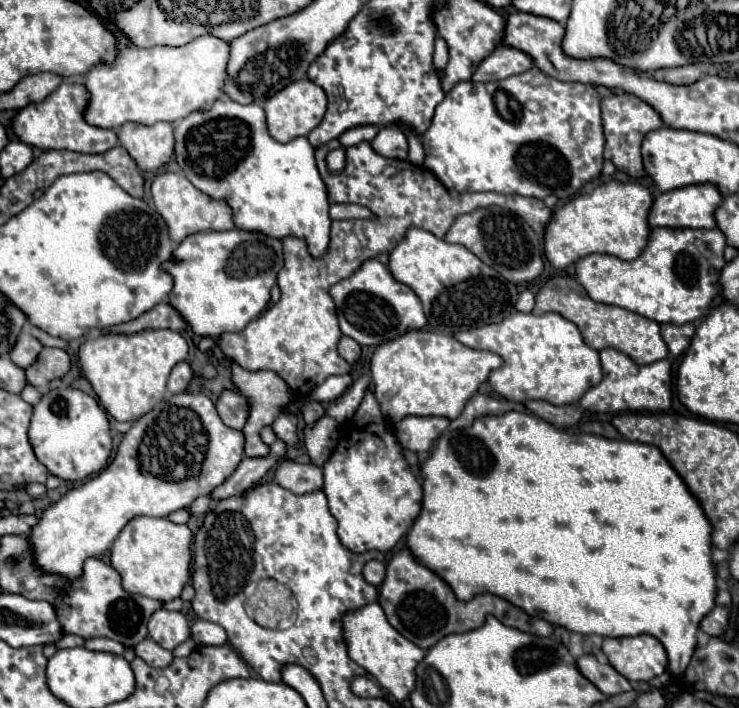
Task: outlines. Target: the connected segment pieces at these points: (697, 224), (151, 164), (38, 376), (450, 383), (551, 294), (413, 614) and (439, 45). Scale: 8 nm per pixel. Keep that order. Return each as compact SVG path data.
M699 184L699 186L685 186L671 192L663 192L655 196L653 208L647 216L647 222L651 228L715 228L713 212L721 202L721 194L711 184Z
M159 122L153 126L123 124L117 130L117 138L141 172L155 172L173 156L175 144L169 122Z
M43 348L37 360L25 370L27 384L35 386L39 392L45 392L49 382L63 378L71 368L69 354L61 348Z
M409 330L403 336L383 342L375 348L371 358L371 378L375 384L375 398L385 418L399 422L403 416L443 416L457 418L465 402L477 392L479 384L487 380L493 368L503 360L485 350L473 350L451 334L433 330Z
M557 276L551 278L535 296L535 308L533 314L545 314L545 312L557 312L563 318L571 320L583 334L585 344L589 344L595 350L603 348L615 348L623 354L627 354L637 364L651 364L661 358L667 358L667 344L663 342L659 334L659 324L655 320L643 318L635 312L629 312L619 306L607 306L593 302L583 286L571 278L571 276Z
M407 548L395 552L391 556L391 560L387 562L387 576L385 576L383 584L379 586L379 604L381 604L389 624L401 636L405 636L407 640L411 640L413 644L417 644L423 650L431 648L435 642L439 642L447 634L469 632L469 630L483 626L483 620L487 614L493 614L499 622L507 624L511 628L517 628L521 632L527 632L527 634L535 634L535 636L543 636L543 638L553 634L553 626L547 624L543 618L529 616L521 608L507 604L507 600L503 600L499 596L481 594L481 596L473 596L469 602L459 602L455 598L455 594L451 592L451 588L429 568L417 564Z
M437 36L437 40L435 40L435 52L433 52L433 66L435 66L435 70L445 70L445 66L447 66L447 44Z

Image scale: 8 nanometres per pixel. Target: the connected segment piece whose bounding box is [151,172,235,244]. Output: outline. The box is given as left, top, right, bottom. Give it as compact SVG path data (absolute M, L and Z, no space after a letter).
M175 172L159 174L151 184L151 196L155 202L155 210L161 214L161 218L167 224L169 238L173 244L179 244L189 234L209 232L209 230L225 232L225 230L235 228L231 220L231 208L225 202L213 200L201 190L197 190L183 174L175 174Z

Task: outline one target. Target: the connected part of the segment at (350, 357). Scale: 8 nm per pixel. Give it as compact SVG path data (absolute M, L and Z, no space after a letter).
M341 336L341 340L339 340L339 354L341 354L349 364L353 364L353 362L361 356L361 346L355 344L355 340L351 340L349 336Z

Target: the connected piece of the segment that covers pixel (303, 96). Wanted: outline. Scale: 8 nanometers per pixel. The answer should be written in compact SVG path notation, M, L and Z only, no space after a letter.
M305 78L305 80L297 80L297 82L289 84L287 88L277 92L275 96L271 96L265 102L263 110L267 114L267 126L269 126L271 138L285 144L297 136L307 136L313 128L317 128L321 124L325 110L327 110L327 96L317 84L313 84L311 80Z

